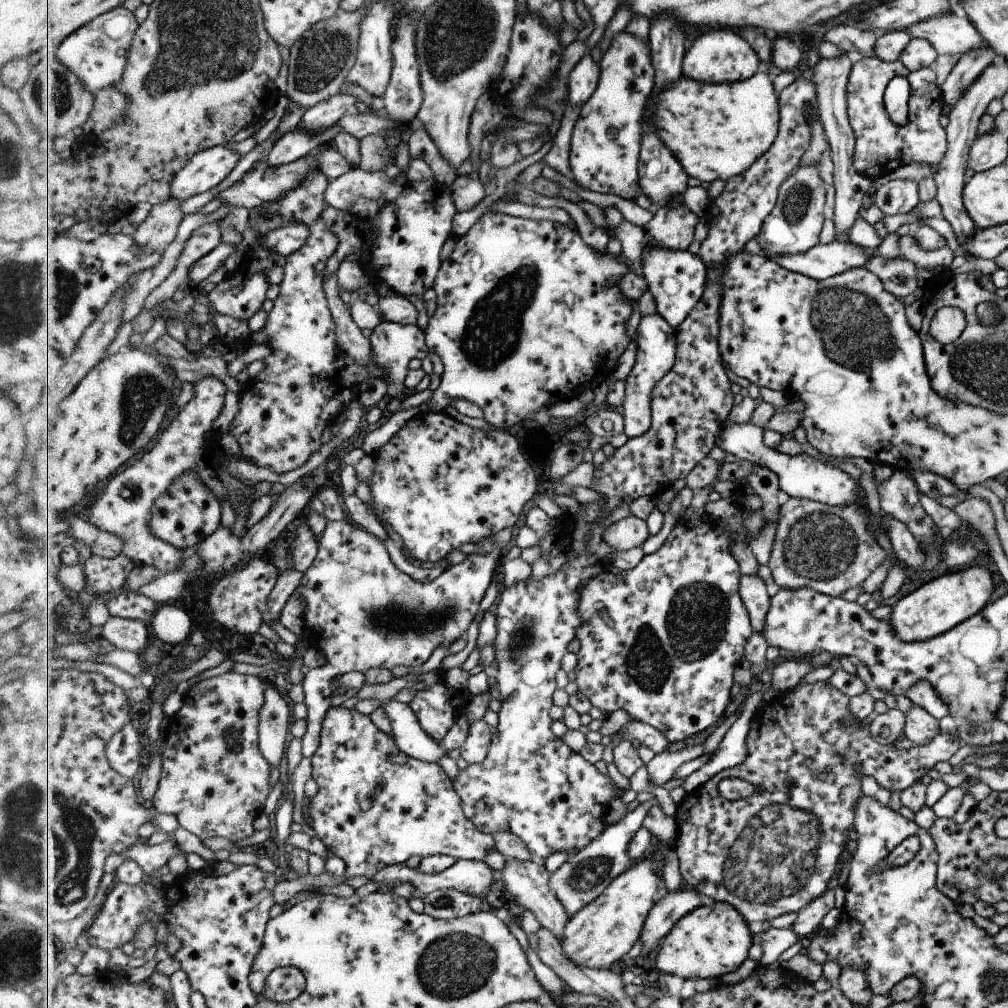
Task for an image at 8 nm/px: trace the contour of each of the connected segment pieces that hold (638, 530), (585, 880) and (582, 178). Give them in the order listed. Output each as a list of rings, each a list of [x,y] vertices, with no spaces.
[[[632,515],[606,528],[603,540],[616,550],[627,551],[643,546],[651,535],[648,521]]]
[[[654,797],[639,804],[634,811],[626,813],[621,821],[609,825],[596,841],[576,852],[557,872],[551,874],[549,884],[571,917],[595,902],[617,877],[631,868],[634,863],[629,856],[629,846],[637,831],[644,825],[649,810],[656,804]]]
[[[623,29],[613,36],[600,60],[597,90],[581,107],[571,140],[570,168],[574,180],[585,189],[632,201],[637,196],[643,114],[654,92],[656,75],[650,52],[649,39],[640,40]]]

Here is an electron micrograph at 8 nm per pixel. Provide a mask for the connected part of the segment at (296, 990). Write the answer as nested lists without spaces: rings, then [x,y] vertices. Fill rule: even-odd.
[[[293,965],[279,967],[269,974],[263,994],[269,1000],[274,1000],[275,1002],[293,1002],[305,992],[306,986],[306,976],[301,972],[300,968]]]

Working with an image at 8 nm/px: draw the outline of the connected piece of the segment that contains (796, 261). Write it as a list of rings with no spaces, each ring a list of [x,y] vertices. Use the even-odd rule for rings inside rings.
[[[834,239],[824,245],[817,243],[805,254],[785,254],[776,261],[787,270],[823,280],[851,268],[865,267],[867,256],[859,245]]]

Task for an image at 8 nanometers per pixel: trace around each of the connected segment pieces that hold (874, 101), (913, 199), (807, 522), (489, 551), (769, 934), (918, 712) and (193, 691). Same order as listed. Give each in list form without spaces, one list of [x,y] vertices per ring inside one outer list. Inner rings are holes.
[[[862,57],[852,64],[845,88],[846,115],[855,140],[851,158],[853,170],[875,180],[909,162],[937,164],[945,154],[946,134],[939,124],[943,110],[941,90],[935,85],[935,73],[930,67],[909,72],[899,59],[883,62],[877,57]],[[903,77],[908,82],[907,124],[895,126],[885,112],[883,93],[891,78]]]
[[[890,180],[876,187],[873,205],[887,215],[905,214],[920,202],[917,183],[911,180]]]
[[[789,497],[780,507],[780,518],[768,566],[781,589],[809,588],[822,595],[840,597],[847,589],[860,587],[887,553],[868,531],[868,514],[859,506],[829,506],[806,498]]]
[[[345,520],[327,521],[322,535],[316,561],[304,572],[300,585],[295,590],[305,598],[305,637],[326,658],[323,666],[308,670],[301,684],[305,692],[302,703],[306,707],[305,718],[308,722],[308,732],[302,738],[302,754],[310,759],[320,749],[325,716],[332,708],[331,698],[335,694],[333,681],[345,673],[366,673],[371,668],[393,670],[395,666],[407,666],[414,669],[423,666],[435,650],[451,650],[453,642],[459,640],[473,624],[481,600],[489,590],[489,583],[493,582],[497,570],[495,568],[503,557],[502,548],[493,543],[494,536],[491,536],[477,542],[475,552],[467,555],[463,562],[448,566],[442,575],[431,582],[421,583],[399,570],[385,550],[385,544],[363,527],[355,528]]]
[[[791,926],[785,929],[769,928],[765,932],[754,934],[755,943],[762,946],[763,955],[761,964],[764,967],[767,964],[777,962],[785,950],[789,950],[796,942],[805,942]]]
[[[917,705],[911,706],[904,715],[904,739],[915,746],[929,744],[940,733],[938,720]]]
[[[233,671],[200,680],[183,694],[181,712],[163,727],[164,767],[152,804],[157,812],[176,816],[180,826],[200,840],[221,837],[236,843],[249,838],[255,834],[253,822],[259,814],[266,812],[272,769],[260,747],[260,714],[265,704],[266,689],[267,685],[258,676]]]

